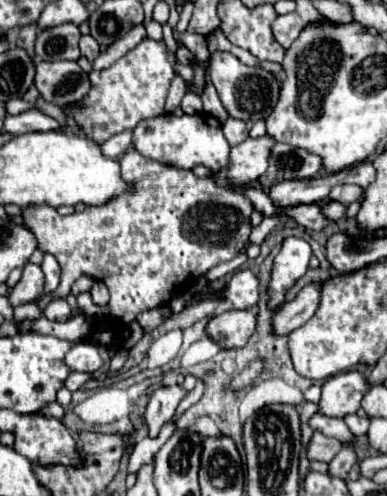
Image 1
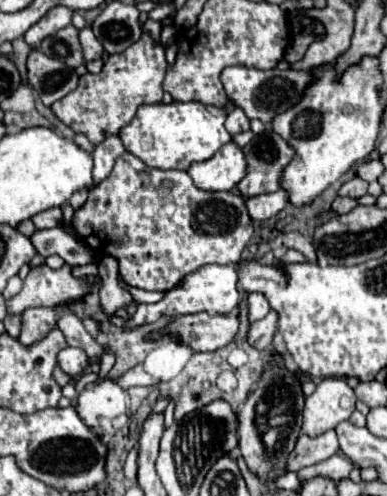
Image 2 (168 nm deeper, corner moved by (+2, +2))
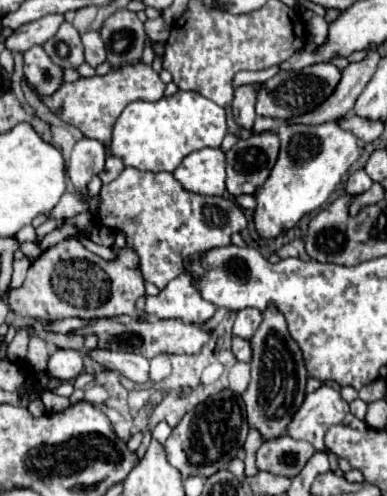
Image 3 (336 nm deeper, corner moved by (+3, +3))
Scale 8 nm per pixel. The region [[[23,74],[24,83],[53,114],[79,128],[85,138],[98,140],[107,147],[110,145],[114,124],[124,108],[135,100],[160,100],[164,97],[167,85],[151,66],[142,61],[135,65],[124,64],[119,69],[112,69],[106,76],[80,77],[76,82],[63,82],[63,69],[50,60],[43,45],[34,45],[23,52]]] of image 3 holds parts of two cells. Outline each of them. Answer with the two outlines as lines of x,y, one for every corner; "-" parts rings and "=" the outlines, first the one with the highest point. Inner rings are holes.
34,45
23,52
23,74
41,96
55,93
63,85
63,69
50,60
43,45
=
140,61
135,65
124,64
119,69
112,69
106,76
80,77
76,82
63,82
59,90
47,96
41,96
40,93
37,93
37,88
27,81
24,83
60,120
79,128
85,138
98,140
108,147
114,124
130,102
135,102
135,100
155,101
164,97
167,84
164,84
158,75
151,66

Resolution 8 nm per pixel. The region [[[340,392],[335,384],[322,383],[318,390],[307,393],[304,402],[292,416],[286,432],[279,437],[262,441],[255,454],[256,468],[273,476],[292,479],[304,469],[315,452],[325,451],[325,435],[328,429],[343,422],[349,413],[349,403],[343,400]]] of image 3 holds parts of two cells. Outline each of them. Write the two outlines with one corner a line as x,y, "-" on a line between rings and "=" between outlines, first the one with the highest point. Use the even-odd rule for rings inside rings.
322,383
318,390
307,393
285,434
310,442
316,451
325,451
328,429
343,422
349,413
349,403
343,400
340,392
335,384
=
284,433
262,441
255,454
255,465
259,471
292,479
304,469
315,452
310,442
296,440

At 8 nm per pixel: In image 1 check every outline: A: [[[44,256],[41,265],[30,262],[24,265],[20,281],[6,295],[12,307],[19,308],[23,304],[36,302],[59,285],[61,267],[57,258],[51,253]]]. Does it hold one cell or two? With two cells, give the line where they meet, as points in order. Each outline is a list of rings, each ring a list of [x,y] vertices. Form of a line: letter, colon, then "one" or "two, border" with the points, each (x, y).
A: two, border (40, 265), (44, 276), (44, 293)

